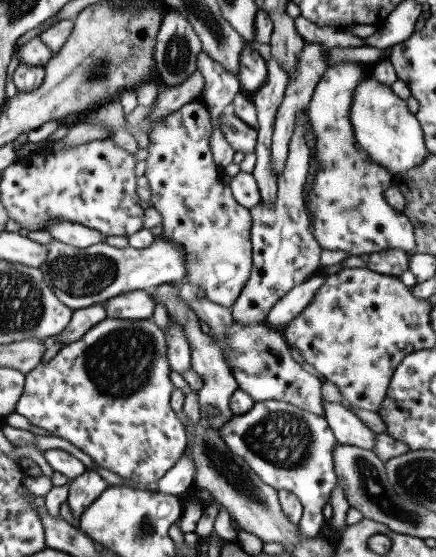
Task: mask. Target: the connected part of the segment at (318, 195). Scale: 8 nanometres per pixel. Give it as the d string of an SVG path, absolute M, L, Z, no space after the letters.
M341 61L329 65L323 76L317 81L306 108L306 116L315 133L315 163L317 172L311 191L303 196L304 207L311 213L310 232L319 248L343 250L347 256L359 256L387 250L405 250L413 252L415 248L414 230L409 219L398 210L391 208L383 200L383 190L395 186L395 179L383 166L369 160L365 150L359 146L353 134L349 120L349 108L357 84L367 77L368 66L357 61Z

